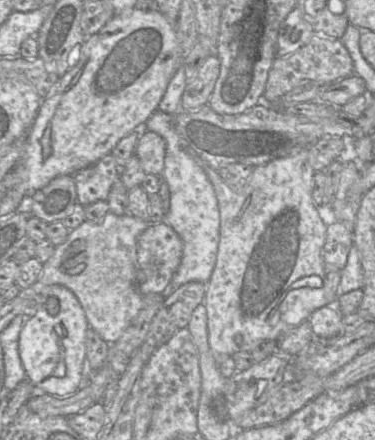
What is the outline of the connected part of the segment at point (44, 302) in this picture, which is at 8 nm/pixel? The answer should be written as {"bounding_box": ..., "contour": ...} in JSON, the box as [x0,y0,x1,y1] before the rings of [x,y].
{"bounding_box":[19,284,89,396],"contour":[[[58,284],[43,287],[41,292],[34,297],[34,301],[38,304],[37,313],[27,321],[19,336],[19,355],[27,379],[40,393],[52,396],[71,395],[80,387],[83,364],[86,360],[85,341],[89,324],[85,312],[74,293]]]}

